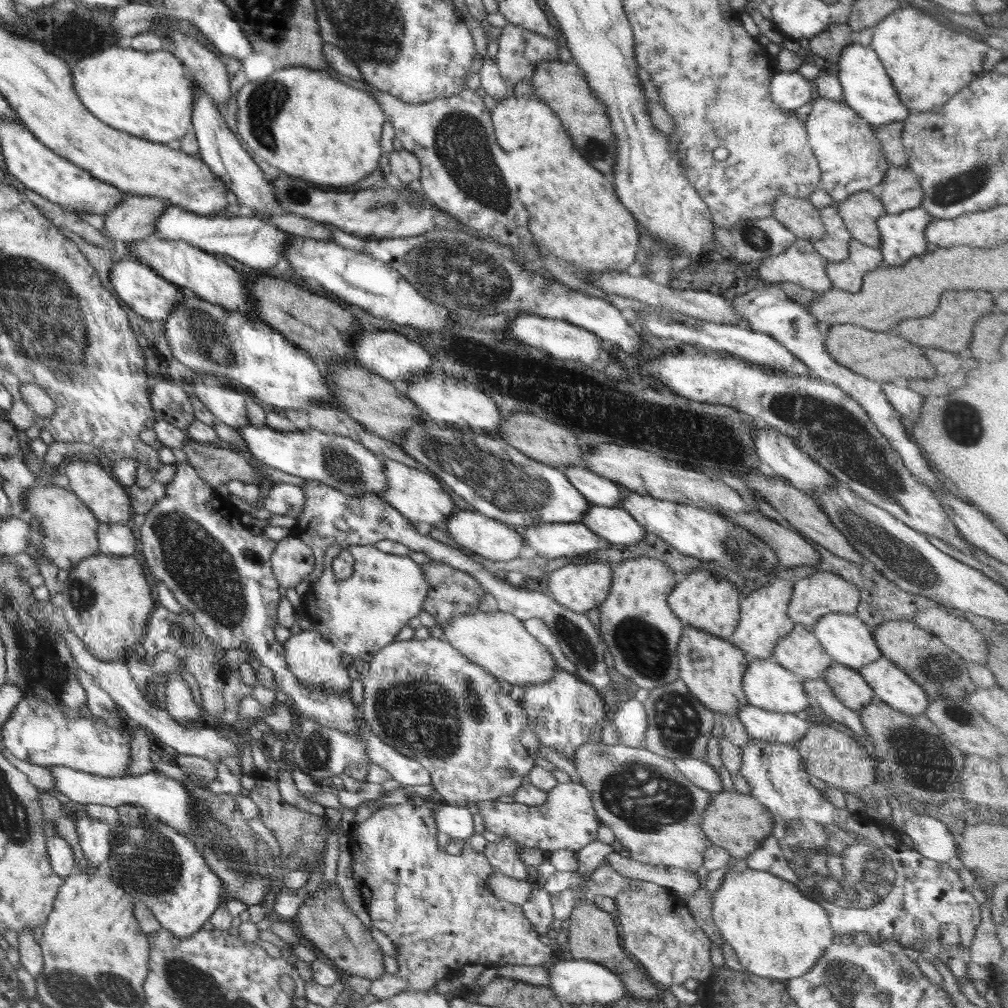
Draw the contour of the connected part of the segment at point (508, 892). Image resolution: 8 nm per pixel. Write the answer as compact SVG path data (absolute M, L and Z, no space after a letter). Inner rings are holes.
M498 872L485 878L485 882L489 883L494 896L517 905L523 905L534 890L534 885L527 880L516 880Z

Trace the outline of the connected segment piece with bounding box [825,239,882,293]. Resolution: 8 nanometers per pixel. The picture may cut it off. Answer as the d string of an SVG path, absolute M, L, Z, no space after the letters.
M852 239L848 256L841 261L829 261L825 273L834 289L855 293L861 289L865 275L880 267L881 262L882 253L879 248Z

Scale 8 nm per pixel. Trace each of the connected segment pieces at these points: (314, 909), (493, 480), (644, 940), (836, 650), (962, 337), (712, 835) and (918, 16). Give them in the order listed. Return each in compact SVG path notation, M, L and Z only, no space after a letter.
M324 874L320 888L316 892L311 892L311 895L302 901L291 922L304 943L323 952L332 961L331 965L334 967L338 967L350 975L370 979L386 974L383 952L378 943L374 941L371 930L345 903L341 888L336 883L332 883L327 888Z
M428 422L409 428L399 446L406 454L432 470L436 478L445 482L458 496L472 504L476 511L509 527L536 526L543 522L580 523L583 514L589 509L590 502L568 481L564 471L526 456L502 438L476 434L469 429L464 431L440 427L435 422Z
M602 863L586 877L579 876L577 872L556 871L546 881L546 890L551 895L562 893L563 890L572 887L580 889L584 894L588 891L590 896L601 894L615 900L618 908L615 919L622 936L622 947L647 971L649 978L659 987L669 988L673 984L683 984L688 978L694 978L701 983L711 976L713 965L710 961L710 945L712 942L696 924L683 898L674 894L669 888L647 880L626 878L618 874L608 863Z
M843 612L826 614L826 616L814 623L812 632L823 646L823 649L831 657L834 657L836 663L843 664L857 671L863 666L878 660L882 655L876 644L873 632L856 614L844 614Z
M949 290L941 294L937 309L927 314L926 318L908 318L908 320L900 322L896 328L891 328L890 333L896 333L908 342L914 342L914 344L923 348L934 346L934 348L966 357L974 322L980 316L988 314L988 306L992 308L992 302L992 296L988 292L980 292L980 290L956 292L955 290Z
M722 790L719 793L711 793L709 805L701 820L701 829L706 833L711 845L724 848L731 854L732 859L743 861L770 837L773 818L770 811L754 797L735 790Z
M916 7L900 8L871 29L874 35L869 45L884 65L902 105L915 113L943 106L976 77L985 74L986 53L991 50L978 40L940 26L932 16Z

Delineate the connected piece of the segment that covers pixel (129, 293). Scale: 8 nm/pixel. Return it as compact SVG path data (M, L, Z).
M136 258L116 262L111 270L111 283L115 288L115 293L136 314L148 318L148 321L153 321L156 325L164 322L175 310L175 306L183 301L183 294L179 291L177 285L162 278L155 270Z

